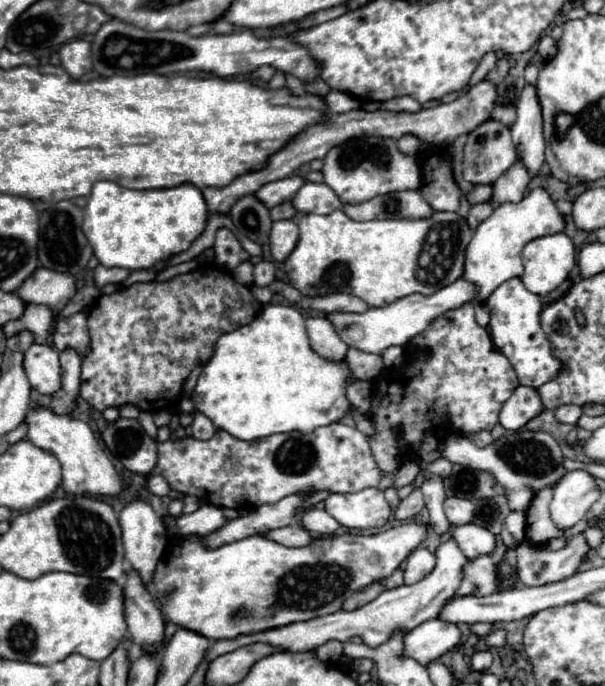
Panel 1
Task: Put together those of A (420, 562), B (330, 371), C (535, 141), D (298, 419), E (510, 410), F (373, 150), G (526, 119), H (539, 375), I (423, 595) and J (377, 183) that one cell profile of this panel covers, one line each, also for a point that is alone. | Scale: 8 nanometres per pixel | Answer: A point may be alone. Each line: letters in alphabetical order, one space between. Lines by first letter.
A
B D
C G
E
F J
H
I

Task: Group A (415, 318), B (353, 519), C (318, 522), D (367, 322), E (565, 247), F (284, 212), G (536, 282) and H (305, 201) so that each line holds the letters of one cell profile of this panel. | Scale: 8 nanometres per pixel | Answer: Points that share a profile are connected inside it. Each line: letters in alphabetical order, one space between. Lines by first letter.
A D
B
C
E G
F
H

